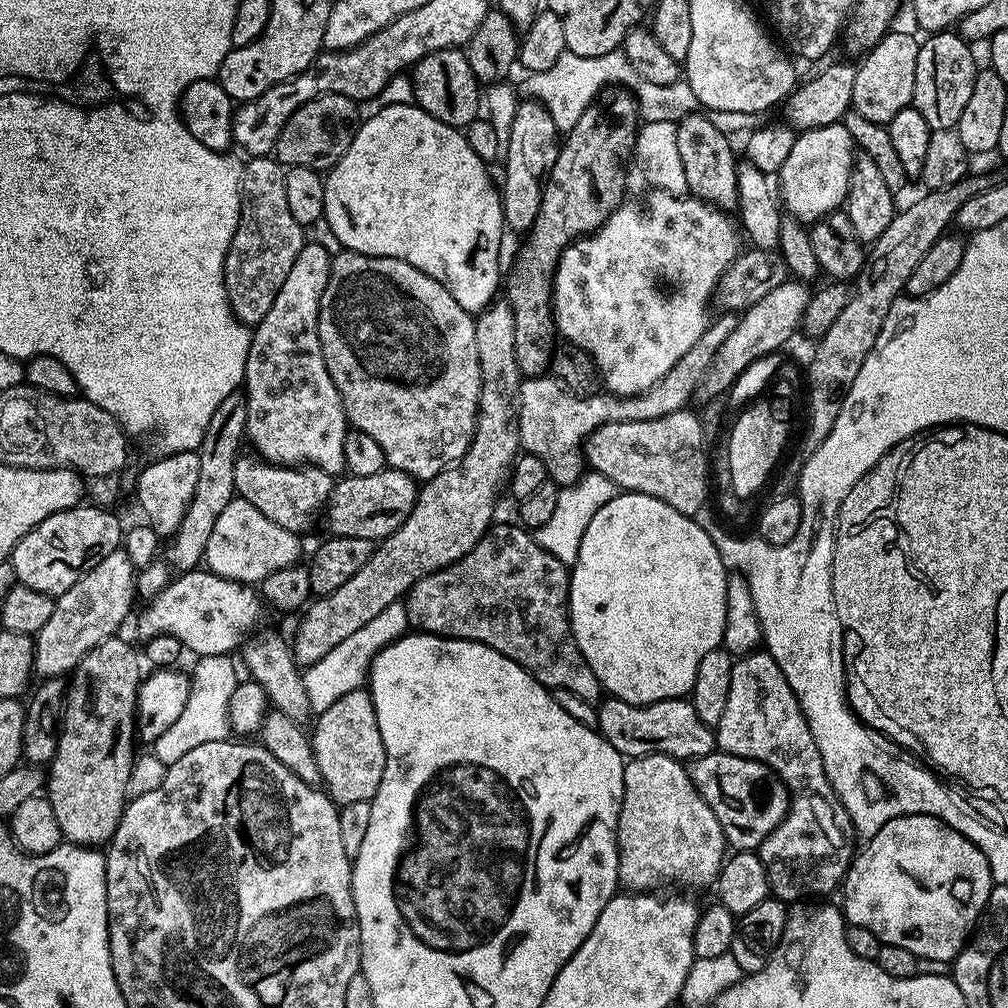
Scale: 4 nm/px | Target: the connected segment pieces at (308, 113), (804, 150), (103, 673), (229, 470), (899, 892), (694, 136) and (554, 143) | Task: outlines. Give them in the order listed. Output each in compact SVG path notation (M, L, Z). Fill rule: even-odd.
M323 92L318 98L298 106L294 114L282 126L282 134L278 134L278 142L274 149L275 159L288 168L306 166L317 170L332 168L346 150L350 150L350 142L361 123L362 115L357 101L346 98L342 94Z
M843 122L803 129L778 174L778 200L783 211L811 226L831 212L843 209L848 198L853 159L850 130L846 130Z
M114 635L94 646L76 663L66 684L64 715L58 725L56 752L46 768L46 795L58 818L60 835L69 844L104 846L111 840L129 799L127 782L134 759L132 743L138 740L136 731L136 695L140 692L141 653L132 644Z
M236 391L234 394L226 394L225 400L218 406L218 410L214 410L214 418L210 418L210 426L206 426L206 434L202 438L198 449L200 457L198 490L194 490L194 498L190 502L190 506L186 510L186 518L182 518L182 522L178 526L178 530L170 537L169 546L166 548L166 556L168 552L168 560L176 567L177 573L191 572L203 561L204 551L206 550L206 542L210 542L210 533L214 531L214 522L218 522L218 514L222 514L222 510L226 510L226 506L230 506L230 502L236 496L236 487L234 486L234 466L236 465L237 456L241 455L242 448L240 443L245 443L246 437L246 402L248 397L243 391Z
M933 816L888 820L863 847L853 855L842 881L845 921L866 926L881 944L902 946L916 957L955 961L994 887L982 850Z
M704 114L683 117L676 124L678 130L678 154L686 170L686 186L697 200L704 200L721 210L736 208L738 198L738 156L732 153L730 136L718 130L714 122Z
M535 98L521 99L516 106L514 122L510 122L508 143L502 148L502 165L504 164L504 185L499 185L502 214L509 233L526 234L538 218L542 206L544 182L548 171L560 153L562 133L550 118L546 106Z

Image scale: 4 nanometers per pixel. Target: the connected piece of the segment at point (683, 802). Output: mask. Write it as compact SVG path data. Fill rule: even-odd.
M649 754L629 759L624 765L624 797L616 827L619 887L632 894L648 894L659 884L685 884L688 888L711 885L726 859L724 827L706 806L702 794L690 782L687 767L672 756Z

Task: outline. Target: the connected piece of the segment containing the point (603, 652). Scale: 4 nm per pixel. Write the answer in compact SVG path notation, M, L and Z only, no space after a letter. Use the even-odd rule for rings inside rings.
M621 491L613 500L606 502L606 506L602 506L602 510L590 518L590 526L586 526L586 532L582 534L582 544L578 546L578 556L570 566L568 578L568 621L572 627L572 637L578 650L582 650L582 658L586 658L590 670L594 670L601 689L609 697L631 704L653 704L687 697L698 674L698 662L702 662L710 650L722 645L724 628L727 626L728 578L729 573L714 542L710 542L710 534L706 534L706 530L702 530L702 526L693 517L678 514L674 506L650 494Z

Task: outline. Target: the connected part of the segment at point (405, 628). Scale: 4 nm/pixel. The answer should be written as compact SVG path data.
M397 602L386 606L373 618L371 622L366 622L366 626L361 626L357 632L350 634L350 638L342 638L330 654L318 658L318 662L307 665L302 672L302 686L306 686L306 695L310 698L310 706L313 713L319 714L330 710L342 694L350 694L356 688L364 688L368 679L368 667L372 665L372 660L388 644L392 644L398 637L405 635L409 631L408 611L403 603Z

